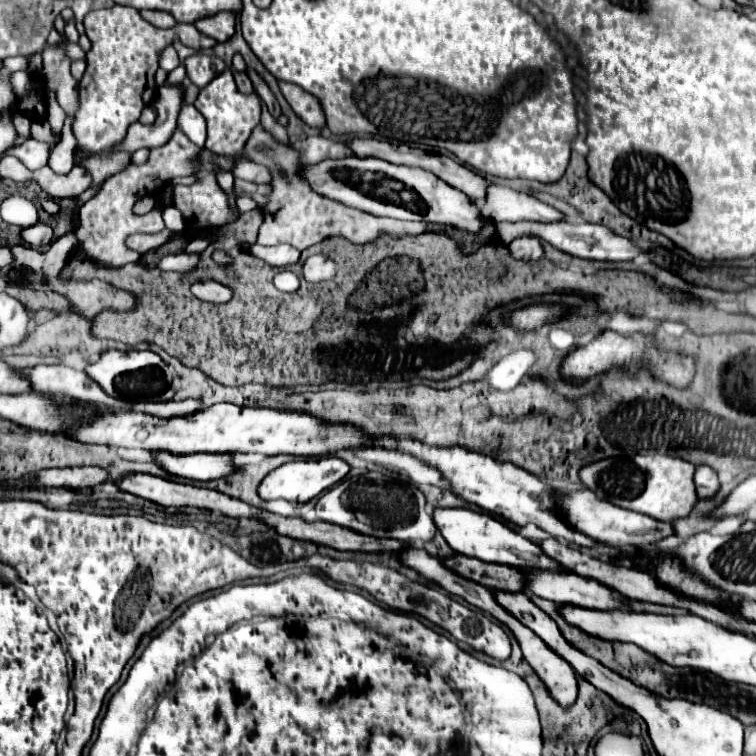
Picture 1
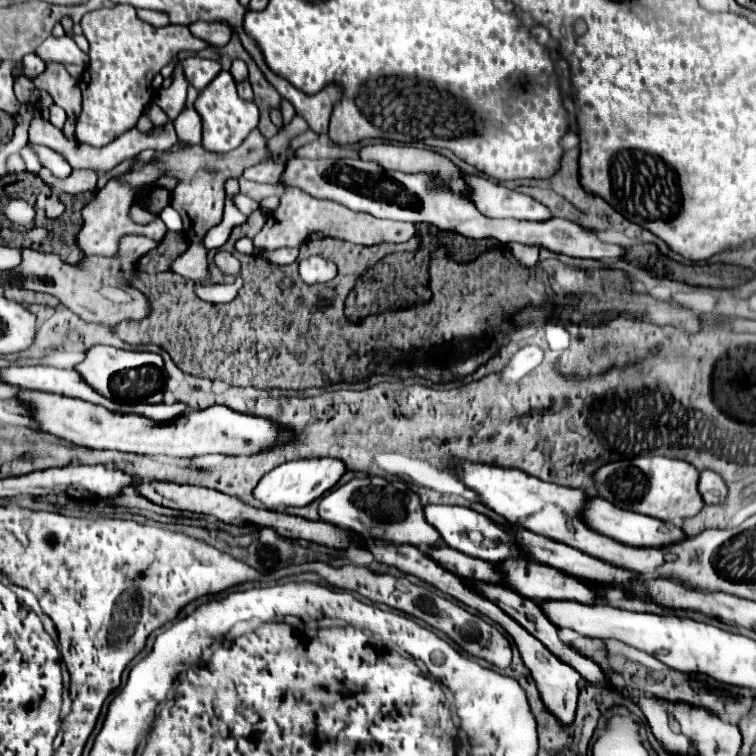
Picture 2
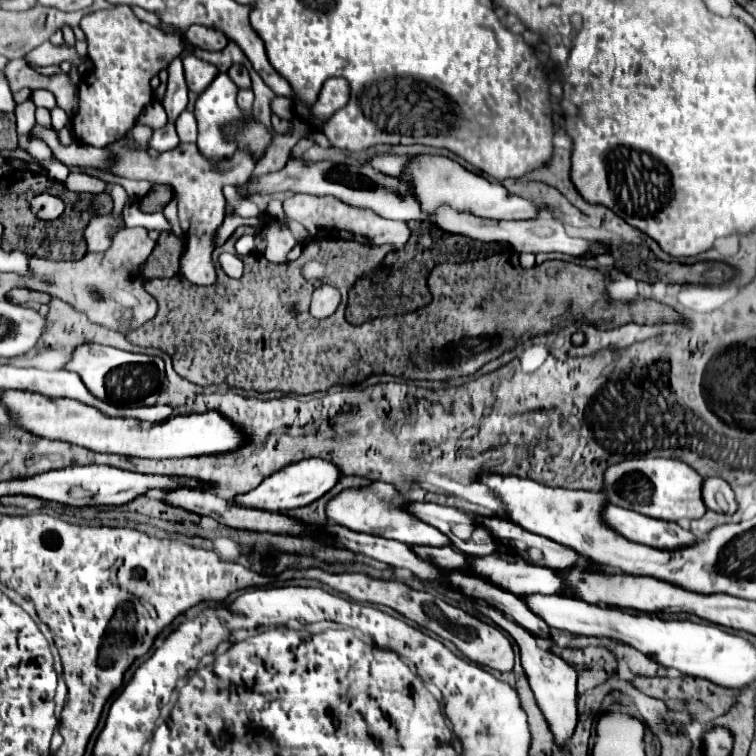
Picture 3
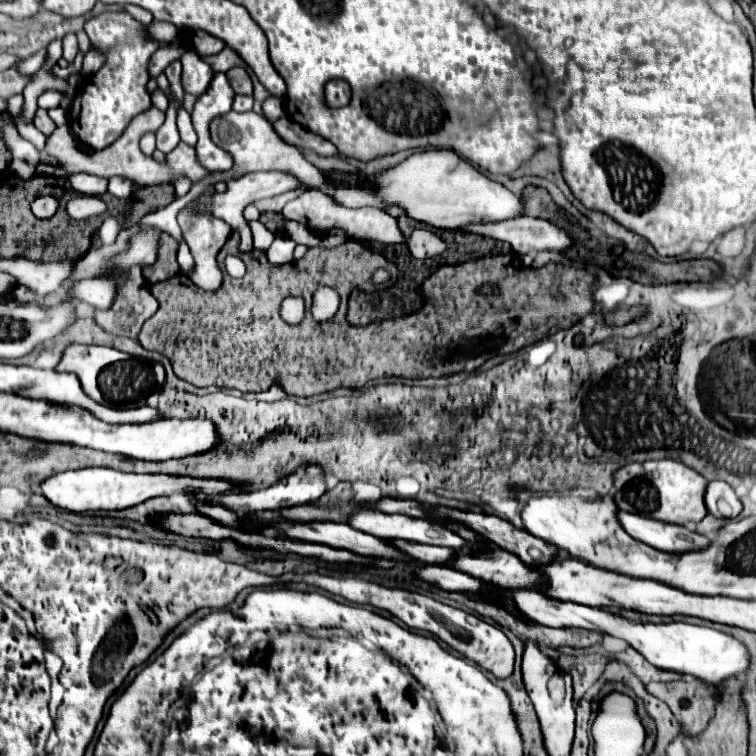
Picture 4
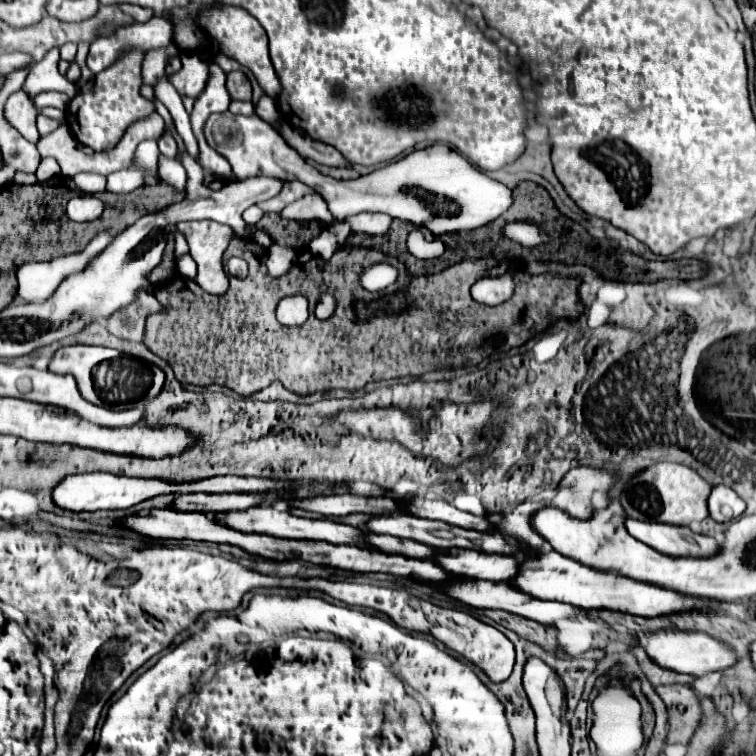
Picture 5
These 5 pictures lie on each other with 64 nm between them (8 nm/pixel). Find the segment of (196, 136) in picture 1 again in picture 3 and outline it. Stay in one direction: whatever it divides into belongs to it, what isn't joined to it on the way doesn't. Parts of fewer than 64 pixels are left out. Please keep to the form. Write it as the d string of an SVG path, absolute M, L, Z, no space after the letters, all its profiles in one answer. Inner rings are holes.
M184 110L178 120L176 120L176 130L178 130L178 136L180 136L180 142L196 142L196 134L198 134L198 128L196 128L196 118L192 112Z

